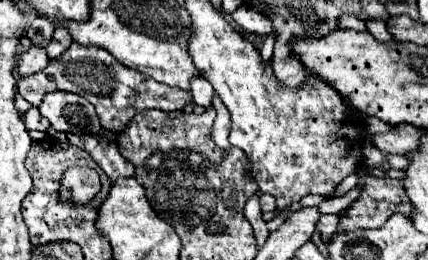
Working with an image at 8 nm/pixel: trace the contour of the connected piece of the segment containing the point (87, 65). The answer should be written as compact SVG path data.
M73 42L59 58L49 60L49 64L41 72L19 78L17 82L17 92L33 106L39 106L43 96L55 90L75 92L87 98L97 108L101 126L113 132L123 132L129 120L143 110L159 108L169 112L169 110L181 110L191 104L191 92L157 84L155 80L149 80L149 76L141 72L133 72L131 68L125 68L107 50L95 48L95 46L81 46L79 42Z

